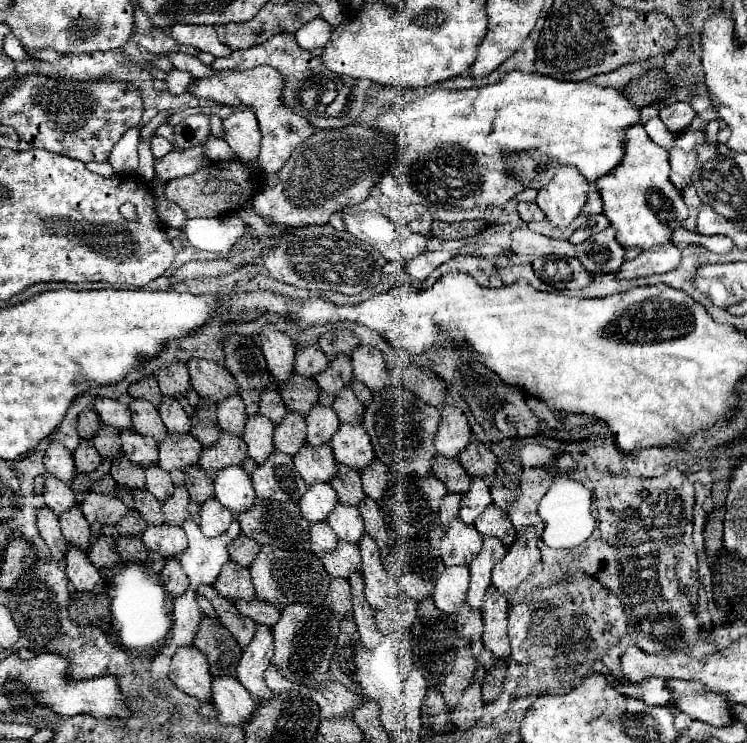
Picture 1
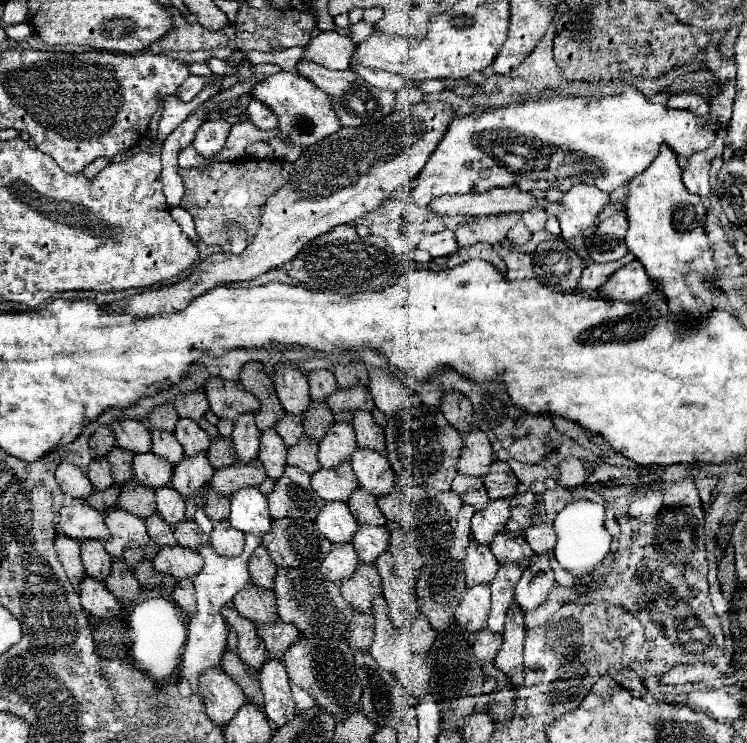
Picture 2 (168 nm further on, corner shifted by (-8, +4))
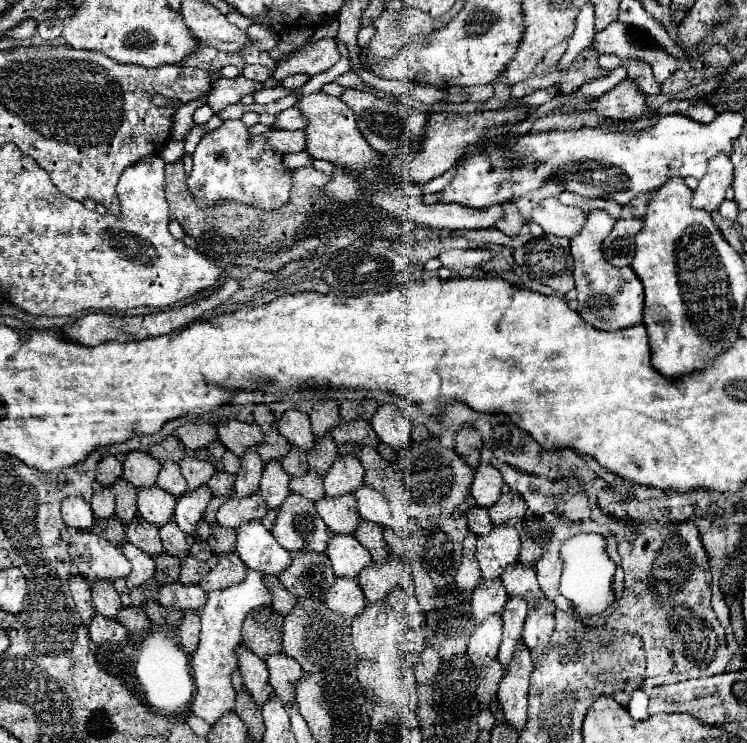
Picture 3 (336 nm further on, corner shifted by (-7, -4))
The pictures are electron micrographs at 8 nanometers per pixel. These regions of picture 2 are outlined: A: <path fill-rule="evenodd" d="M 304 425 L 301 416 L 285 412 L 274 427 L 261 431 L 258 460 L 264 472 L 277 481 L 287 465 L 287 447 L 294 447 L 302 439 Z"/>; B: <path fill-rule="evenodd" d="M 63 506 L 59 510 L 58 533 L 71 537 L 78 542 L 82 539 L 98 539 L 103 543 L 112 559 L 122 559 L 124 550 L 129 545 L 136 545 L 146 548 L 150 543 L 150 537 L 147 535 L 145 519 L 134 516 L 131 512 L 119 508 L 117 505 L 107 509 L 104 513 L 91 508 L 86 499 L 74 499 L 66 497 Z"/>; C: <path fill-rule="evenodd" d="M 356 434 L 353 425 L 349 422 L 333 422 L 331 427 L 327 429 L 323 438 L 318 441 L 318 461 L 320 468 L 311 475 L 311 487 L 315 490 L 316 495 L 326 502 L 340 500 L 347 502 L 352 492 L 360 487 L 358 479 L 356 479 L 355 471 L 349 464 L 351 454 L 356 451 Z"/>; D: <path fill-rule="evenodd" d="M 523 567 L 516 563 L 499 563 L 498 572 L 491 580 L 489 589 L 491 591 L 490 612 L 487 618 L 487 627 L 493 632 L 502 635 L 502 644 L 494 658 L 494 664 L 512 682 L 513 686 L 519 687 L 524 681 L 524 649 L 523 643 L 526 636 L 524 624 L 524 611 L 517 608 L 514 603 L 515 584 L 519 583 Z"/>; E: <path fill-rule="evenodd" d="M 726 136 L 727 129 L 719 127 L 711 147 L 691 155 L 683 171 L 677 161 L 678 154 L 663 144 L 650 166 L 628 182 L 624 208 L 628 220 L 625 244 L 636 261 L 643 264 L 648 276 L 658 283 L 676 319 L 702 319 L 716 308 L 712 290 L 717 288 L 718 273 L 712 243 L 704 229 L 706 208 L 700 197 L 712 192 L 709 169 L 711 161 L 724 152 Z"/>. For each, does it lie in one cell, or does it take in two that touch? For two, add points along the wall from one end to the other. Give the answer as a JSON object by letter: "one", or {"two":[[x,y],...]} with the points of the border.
{"A":{"two":[[274,426],[279,437],[288,446]]},"B":{"two":[[104,513],[103,520],[109,536],[102,541]]},"C":{"two":[[348,461],[340,462],[332,467],[320,467]]},"D":{"two":[[514,605],[505,612],[502,633]]},"E":{"two":[[682,171],[681,178],[686,188],[700,196]]}}

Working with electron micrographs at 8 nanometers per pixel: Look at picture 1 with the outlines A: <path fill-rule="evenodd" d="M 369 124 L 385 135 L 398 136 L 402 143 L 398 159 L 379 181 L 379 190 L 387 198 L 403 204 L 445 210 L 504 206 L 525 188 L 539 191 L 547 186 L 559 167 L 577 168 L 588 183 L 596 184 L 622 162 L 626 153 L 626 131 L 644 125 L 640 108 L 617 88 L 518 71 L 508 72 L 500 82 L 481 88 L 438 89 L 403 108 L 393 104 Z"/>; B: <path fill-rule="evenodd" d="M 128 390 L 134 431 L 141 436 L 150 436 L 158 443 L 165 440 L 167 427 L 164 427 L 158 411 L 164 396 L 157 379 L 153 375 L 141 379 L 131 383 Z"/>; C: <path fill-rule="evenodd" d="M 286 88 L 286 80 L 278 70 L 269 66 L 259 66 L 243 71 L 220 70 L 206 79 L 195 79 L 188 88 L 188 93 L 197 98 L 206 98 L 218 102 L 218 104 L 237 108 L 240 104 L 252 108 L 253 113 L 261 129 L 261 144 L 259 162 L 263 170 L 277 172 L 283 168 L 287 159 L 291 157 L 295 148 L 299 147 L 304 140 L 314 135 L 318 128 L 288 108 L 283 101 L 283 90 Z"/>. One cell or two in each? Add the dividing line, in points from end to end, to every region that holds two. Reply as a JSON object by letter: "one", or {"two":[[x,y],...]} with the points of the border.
{"A":"one","B":{"two":[[131,397],[146,399],[157,409]]},"C":"one"}

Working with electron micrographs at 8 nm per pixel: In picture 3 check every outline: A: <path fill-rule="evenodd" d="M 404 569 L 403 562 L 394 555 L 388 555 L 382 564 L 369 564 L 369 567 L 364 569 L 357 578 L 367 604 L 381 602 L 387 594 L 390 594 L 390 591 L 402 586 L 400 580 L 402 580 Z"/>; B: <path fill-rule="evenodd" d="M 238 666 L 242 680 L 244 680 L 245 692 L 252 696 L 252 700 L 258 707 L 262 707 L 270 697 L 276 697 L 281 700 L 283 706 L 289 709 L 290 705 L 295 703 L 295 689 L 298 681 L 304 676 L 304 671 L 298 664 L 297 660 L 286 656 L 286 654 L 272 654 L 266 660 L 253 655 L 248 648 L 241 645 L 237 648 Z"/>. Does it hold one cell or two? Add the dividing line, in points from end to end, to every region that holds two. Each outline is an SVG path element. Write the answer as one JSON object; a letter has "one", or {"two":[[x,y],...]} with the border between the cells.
{"A":"one","B":{"two":[[265,660],[268,678],[273,696]]}}

